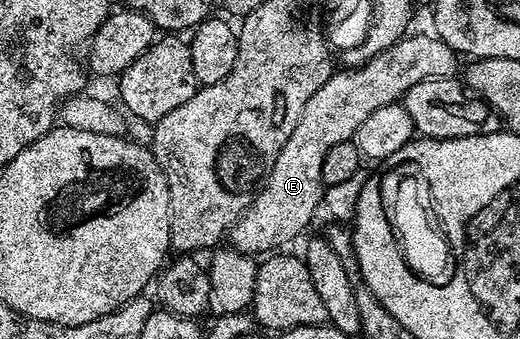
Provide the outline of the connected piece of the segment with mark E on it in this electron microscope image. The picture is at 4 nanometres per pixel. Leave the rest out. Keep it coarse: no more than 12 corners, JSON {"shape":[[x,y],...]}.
{"shape":[[409,34],[303,106],[230,245],[265,254],[322,207],[327,152],[458,53]]}

